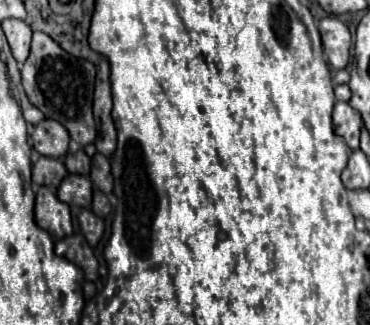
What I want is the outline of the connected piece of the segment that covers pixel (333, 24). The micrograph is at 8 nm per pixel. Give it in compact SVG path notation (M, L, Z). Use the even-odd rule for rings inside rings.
M326 16L320 20L320 34L322 34L324 54L330 58L332 68L336 70L346 68L350 60L350 42L352 42L346 24L334 16Z

